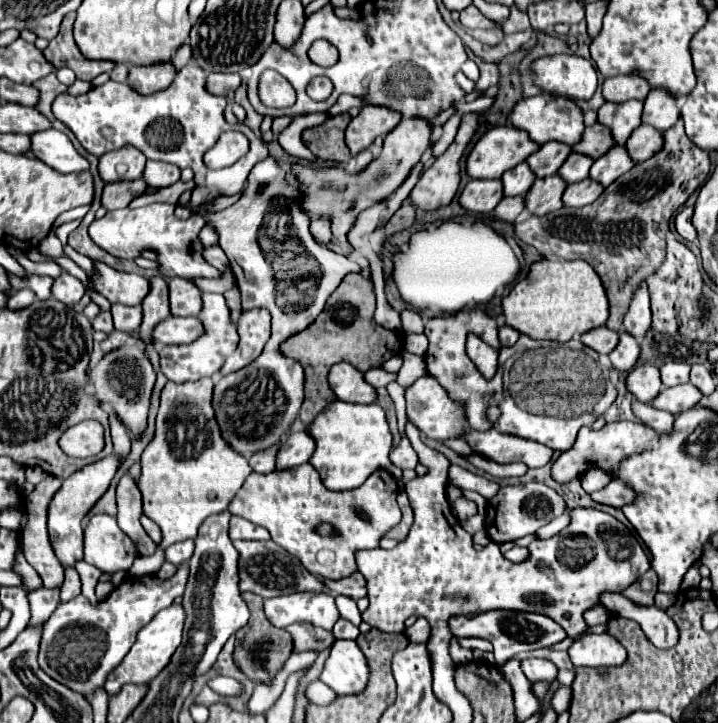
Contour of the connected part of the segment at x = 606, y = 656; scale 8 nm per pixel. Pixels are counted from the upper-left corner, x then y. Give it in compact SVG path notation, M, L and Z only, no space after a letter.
M593 634L587 640L577 640L568 649L573 666L619 666L625 660L625 650L615 642L613 636Z

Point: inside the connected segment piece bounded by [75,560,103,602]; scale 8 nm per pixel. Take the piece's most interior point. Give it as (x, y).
(89, 574)

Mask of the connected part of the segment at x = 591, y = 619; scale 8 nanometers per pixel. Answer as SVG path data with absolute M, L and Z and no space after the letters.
M597 604L597 606L586 611L583 616L586 623L592 627L606 622L609 619L609 611L605 606Z

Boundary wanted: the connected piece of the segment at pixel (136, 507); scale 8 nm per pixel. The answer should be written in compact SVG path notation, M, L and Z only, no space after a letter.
M123 476L117 484L117 524L119 528L137 544L139 554L149 556L159 546L147 536L147 532L141 526L141 492L135 482L131 482L129 476Z

